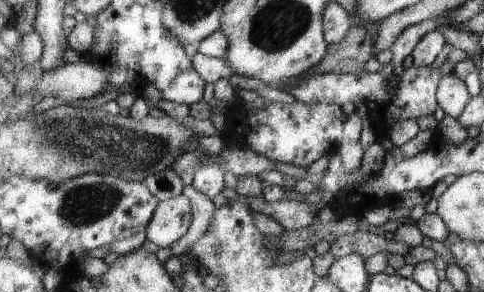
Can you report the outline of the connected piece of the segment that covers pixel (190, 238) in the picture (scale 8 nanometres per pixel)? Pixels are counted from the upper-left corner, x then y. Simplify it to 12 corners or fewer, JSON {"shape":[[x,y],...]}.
{"shape":[[192,184],[184,195],[192,204],[192,225],[171,251],[191,251],[206,235],[217,211],[211,197]]}

